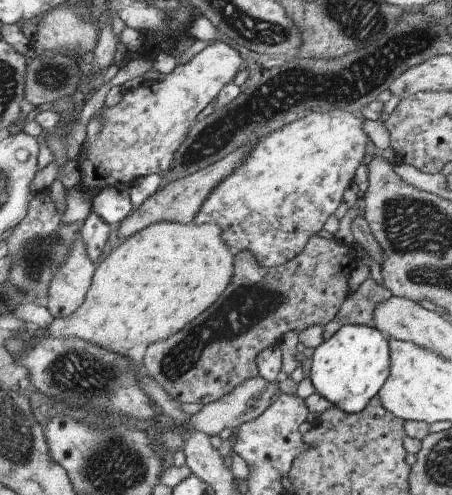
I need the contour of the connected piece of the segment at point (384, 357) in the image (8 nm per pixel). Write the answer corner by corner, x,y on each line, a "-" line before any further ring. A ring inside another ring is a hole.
344,325
319,344
307,364
314,390
341,411
352,415
366,408
378,395
389,375
390,347
387,337
374,327

